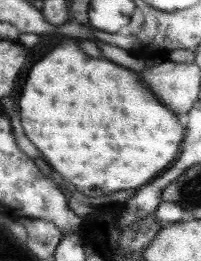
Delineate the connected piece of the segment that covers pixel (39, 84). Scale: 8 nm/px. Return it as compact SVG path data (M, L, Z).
M69 39L57 43L31 65L17 99L17 107L25 137L37 147L49 167L57 171L63 181L71 183L87 197L97 197L97 193L109 195L145 185L157 177L159 171L169 167L185 137L185 127L179 125L178 115L155 99L153 92L139 81L139 74L107 59L89 59Z

